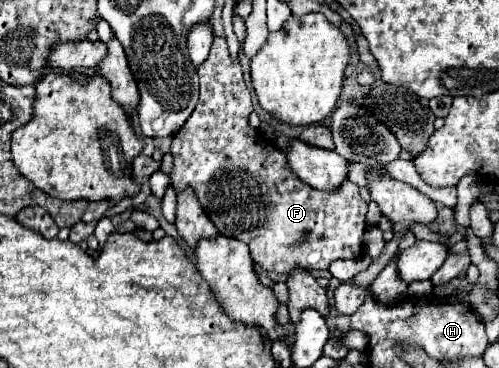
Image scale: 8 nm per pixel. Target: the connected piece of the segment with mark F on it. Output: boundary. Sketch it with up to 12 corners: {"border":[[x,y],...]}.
{"border":[[225,38],[171,184],[263,270],[363,254],[367,204],[301,182],[247,118]]}

